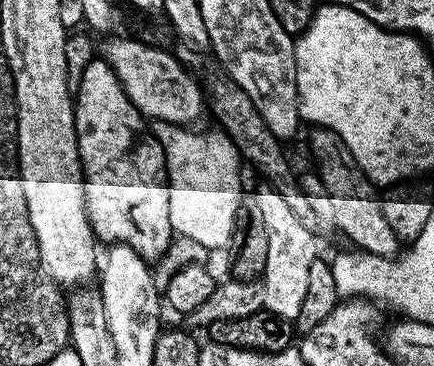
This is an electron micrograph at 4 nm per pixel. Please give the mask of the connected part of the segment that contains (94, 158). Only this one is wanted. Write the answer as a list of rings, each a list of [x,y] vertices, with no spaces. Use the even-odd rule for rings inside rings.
[[[95,57],[84,68],[75,91],[75,120],[81,170],[85,176],[85,206],[94,238],[98,242],[131,247],[144,261],[156,263],[175,238],[169,214],[165,149],[157,141],[156,132],[145,126],[146,118],[129,102],[125,88],[104,58]]]

